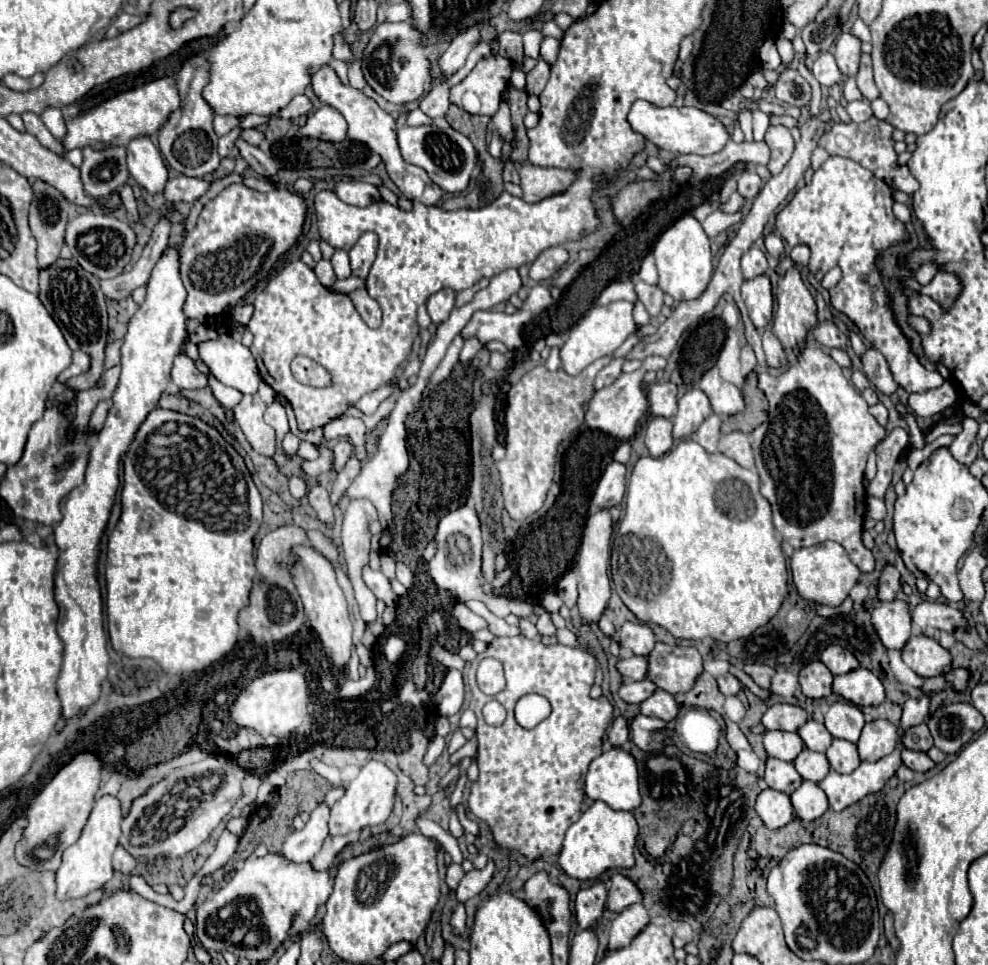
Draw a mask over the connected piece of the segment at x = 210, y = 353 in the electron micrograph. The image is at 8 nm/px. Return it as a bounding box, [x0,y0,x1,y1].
[199,324,261,394]

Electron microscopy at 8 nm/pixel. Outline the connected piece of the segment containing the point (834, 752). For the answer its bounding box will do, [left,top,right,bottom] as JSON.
[825,740,861,774]

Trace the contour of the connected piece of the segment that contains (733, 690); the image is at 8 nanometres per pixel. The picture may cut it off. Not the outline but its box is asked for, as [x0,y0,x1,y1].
[717,672,741,696]

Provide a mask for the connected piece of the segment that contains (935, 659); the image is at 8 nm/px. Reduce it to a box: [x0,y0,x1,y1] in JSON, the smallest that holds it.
[901,636,951,678]

